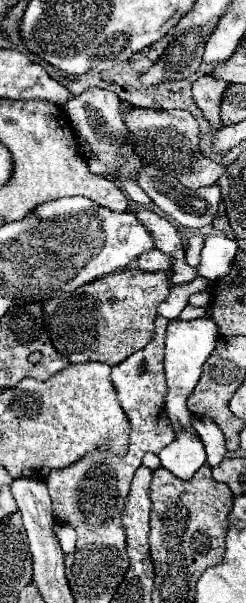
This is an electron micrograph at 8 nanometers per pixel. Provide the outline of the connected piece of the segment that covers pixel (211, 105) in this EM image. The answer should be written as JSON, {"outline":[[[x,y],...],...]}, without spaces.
{"outline":[[[212,74],[200,76],[194,84],[192,84],[192,94],[194,94],[194,102],[198,104],[198,108],[204,112],[206,120],[212,122],[212,128],[222,126],[220,120],[220,102],[224,92],[228,90],[230,82],[224,80],[216,80]]]}

